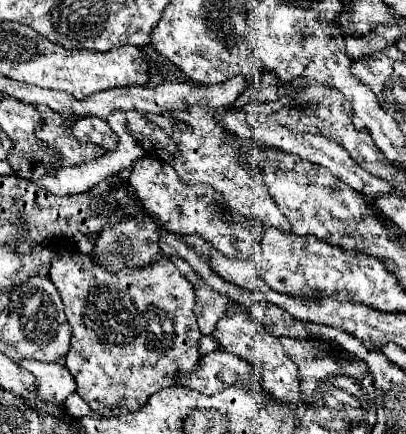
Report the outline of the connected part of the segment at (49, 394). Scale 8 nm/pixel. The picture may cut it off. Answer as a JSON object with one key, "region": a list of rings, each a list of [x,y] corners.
{"region":[[[23,359],[19,366],[35,375],[35,381],[39,385],[37,391],[41,393],[39,397],[43,397],[47,403],[61,405],[71,393],[77,391],[77,383],[63,363],[41,363],[33,359]]]}

